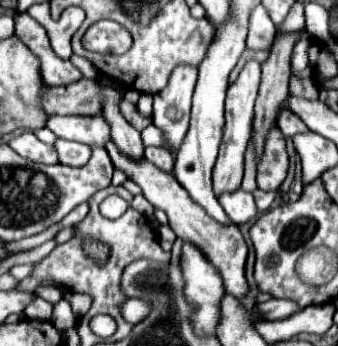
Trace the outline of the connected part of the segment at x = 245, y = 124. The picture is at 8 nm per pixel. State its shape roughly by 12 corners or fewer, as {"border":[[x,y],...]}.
{"border":[[260,63],[228,87],[226,125],[212,169],[216,195],[242,183]]}

